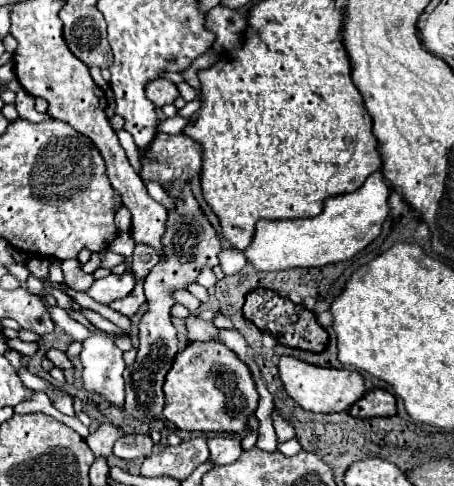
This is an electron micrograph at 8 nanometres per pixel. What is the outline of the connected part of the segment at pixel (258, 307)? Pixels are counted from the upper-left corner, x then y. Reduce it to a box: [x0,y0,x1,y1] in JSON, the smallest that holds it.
[243,288,327,352]

